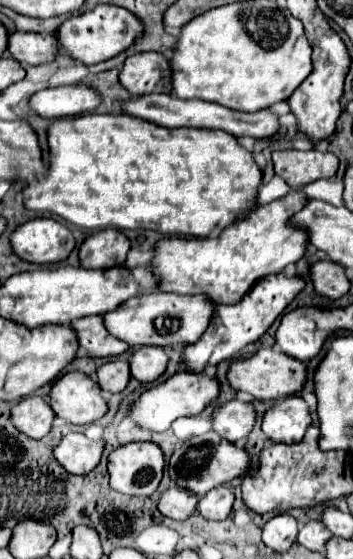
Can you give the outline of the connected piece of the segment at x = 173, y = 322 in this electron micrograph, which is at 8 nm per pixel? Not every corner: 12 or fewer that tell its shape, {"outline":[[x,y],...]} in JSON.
{"outline":[[150,292],[104,314],[126,344],[198,342],[216,304]]}

